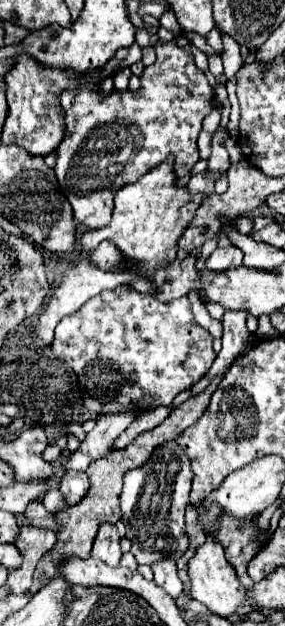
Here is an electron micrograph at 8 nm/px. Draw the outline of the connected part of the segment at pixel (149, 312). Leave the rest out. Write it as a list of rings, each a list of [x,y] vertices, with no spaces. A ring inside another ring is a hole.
[[[117,287],[103,291],[101,295],[89,299],[89,303],[85,303],[73,315],[61,319],[61,323],[55,327],[55,339],[51,347],[53,357],[77,373],[85,407],[101,415],[101,411],[121,411],[131,403],[141,407],[171,405],[177,393],[195,385],[209,371],[213,359],[217,357],[211,345],[213,337],[209,331],[195,323],[189,299],[161,303],[153,295],[141,295],[133,287]],[[127,375],[135,375],[137,383],[129,385]]]

